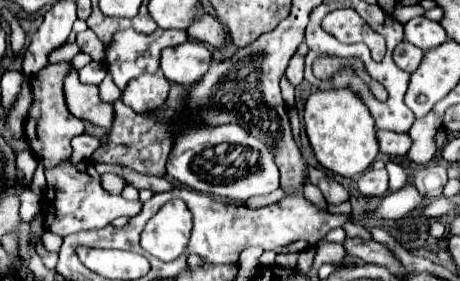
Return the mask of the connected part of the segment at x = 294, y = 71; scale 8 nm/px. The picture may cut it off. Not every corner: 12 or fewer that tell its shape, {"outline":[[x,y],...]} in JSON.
{"outline":[[306,43],[298,47],[286,69],[286,79],[296,87],[304,79]]}

